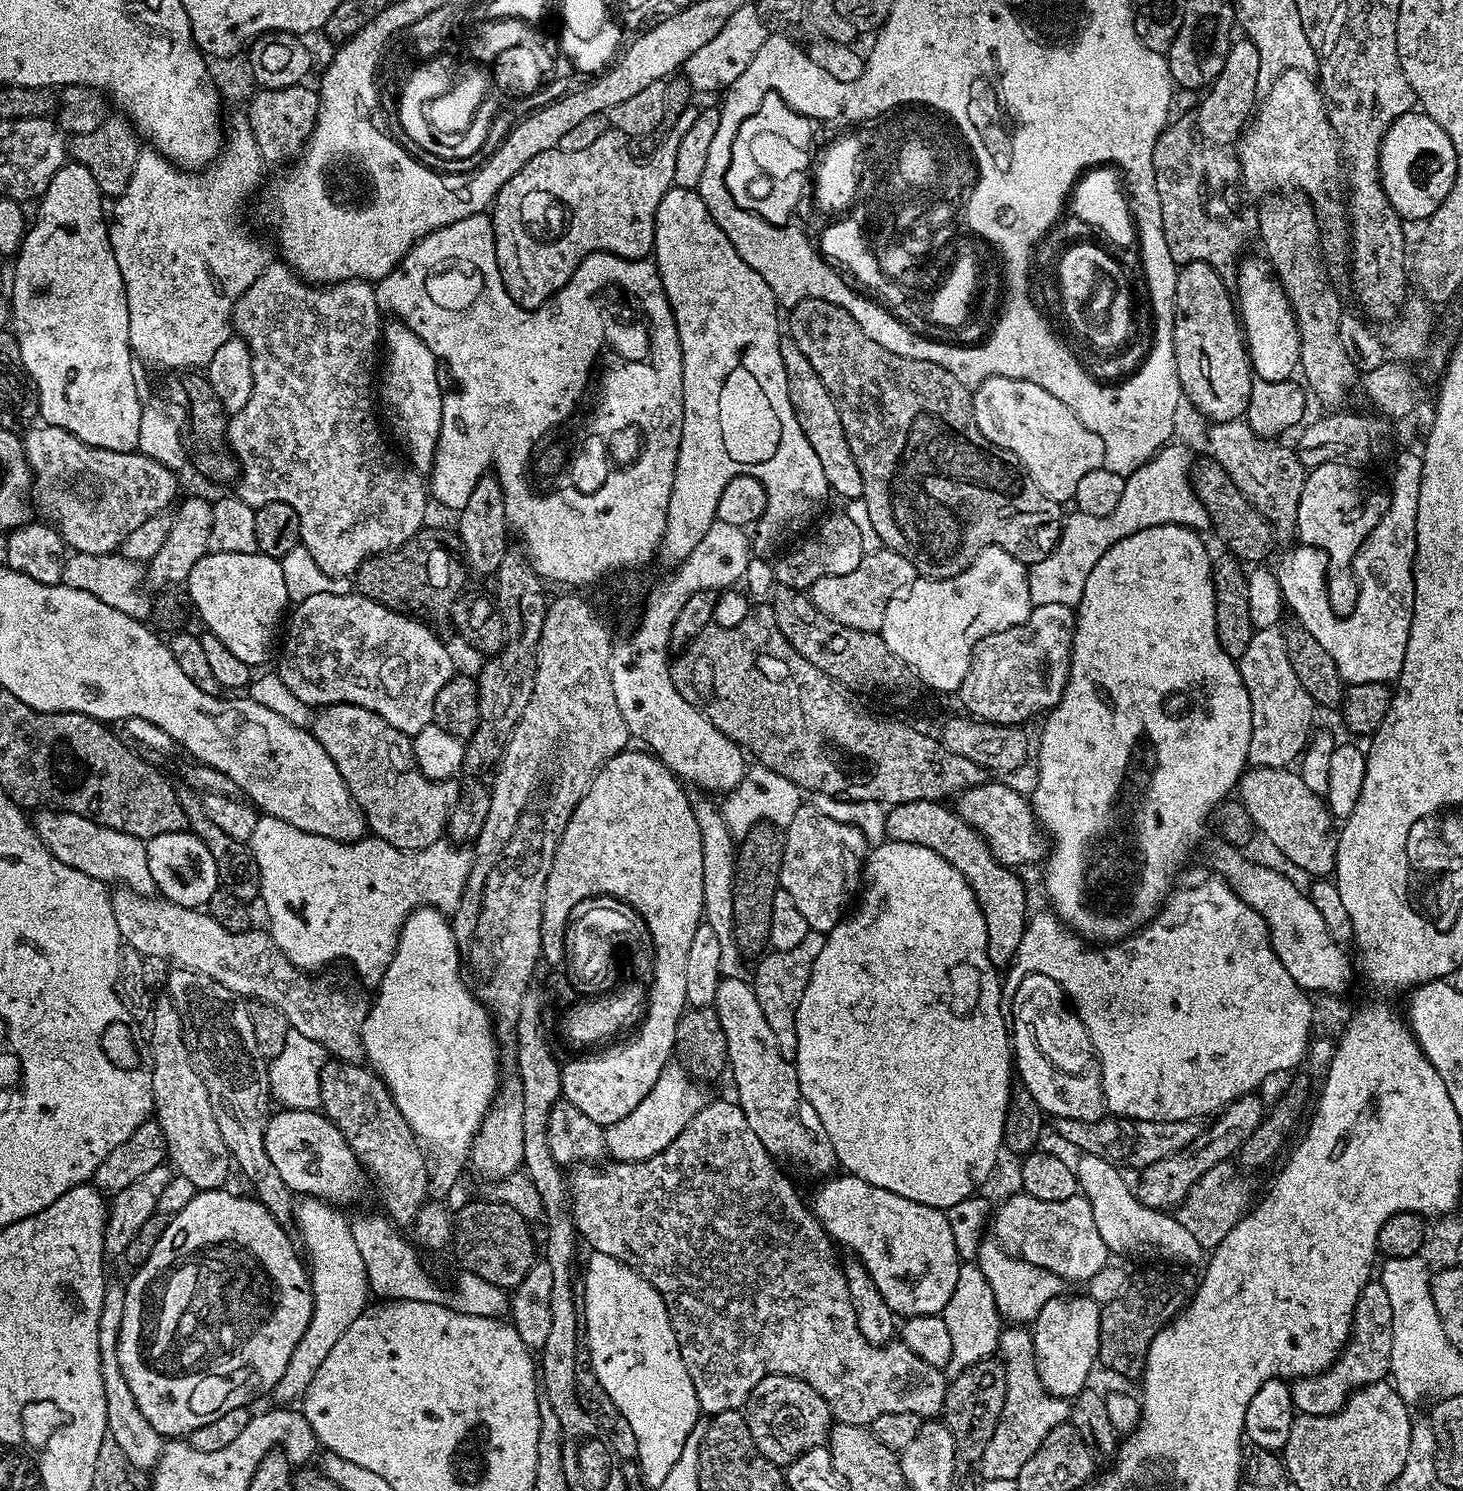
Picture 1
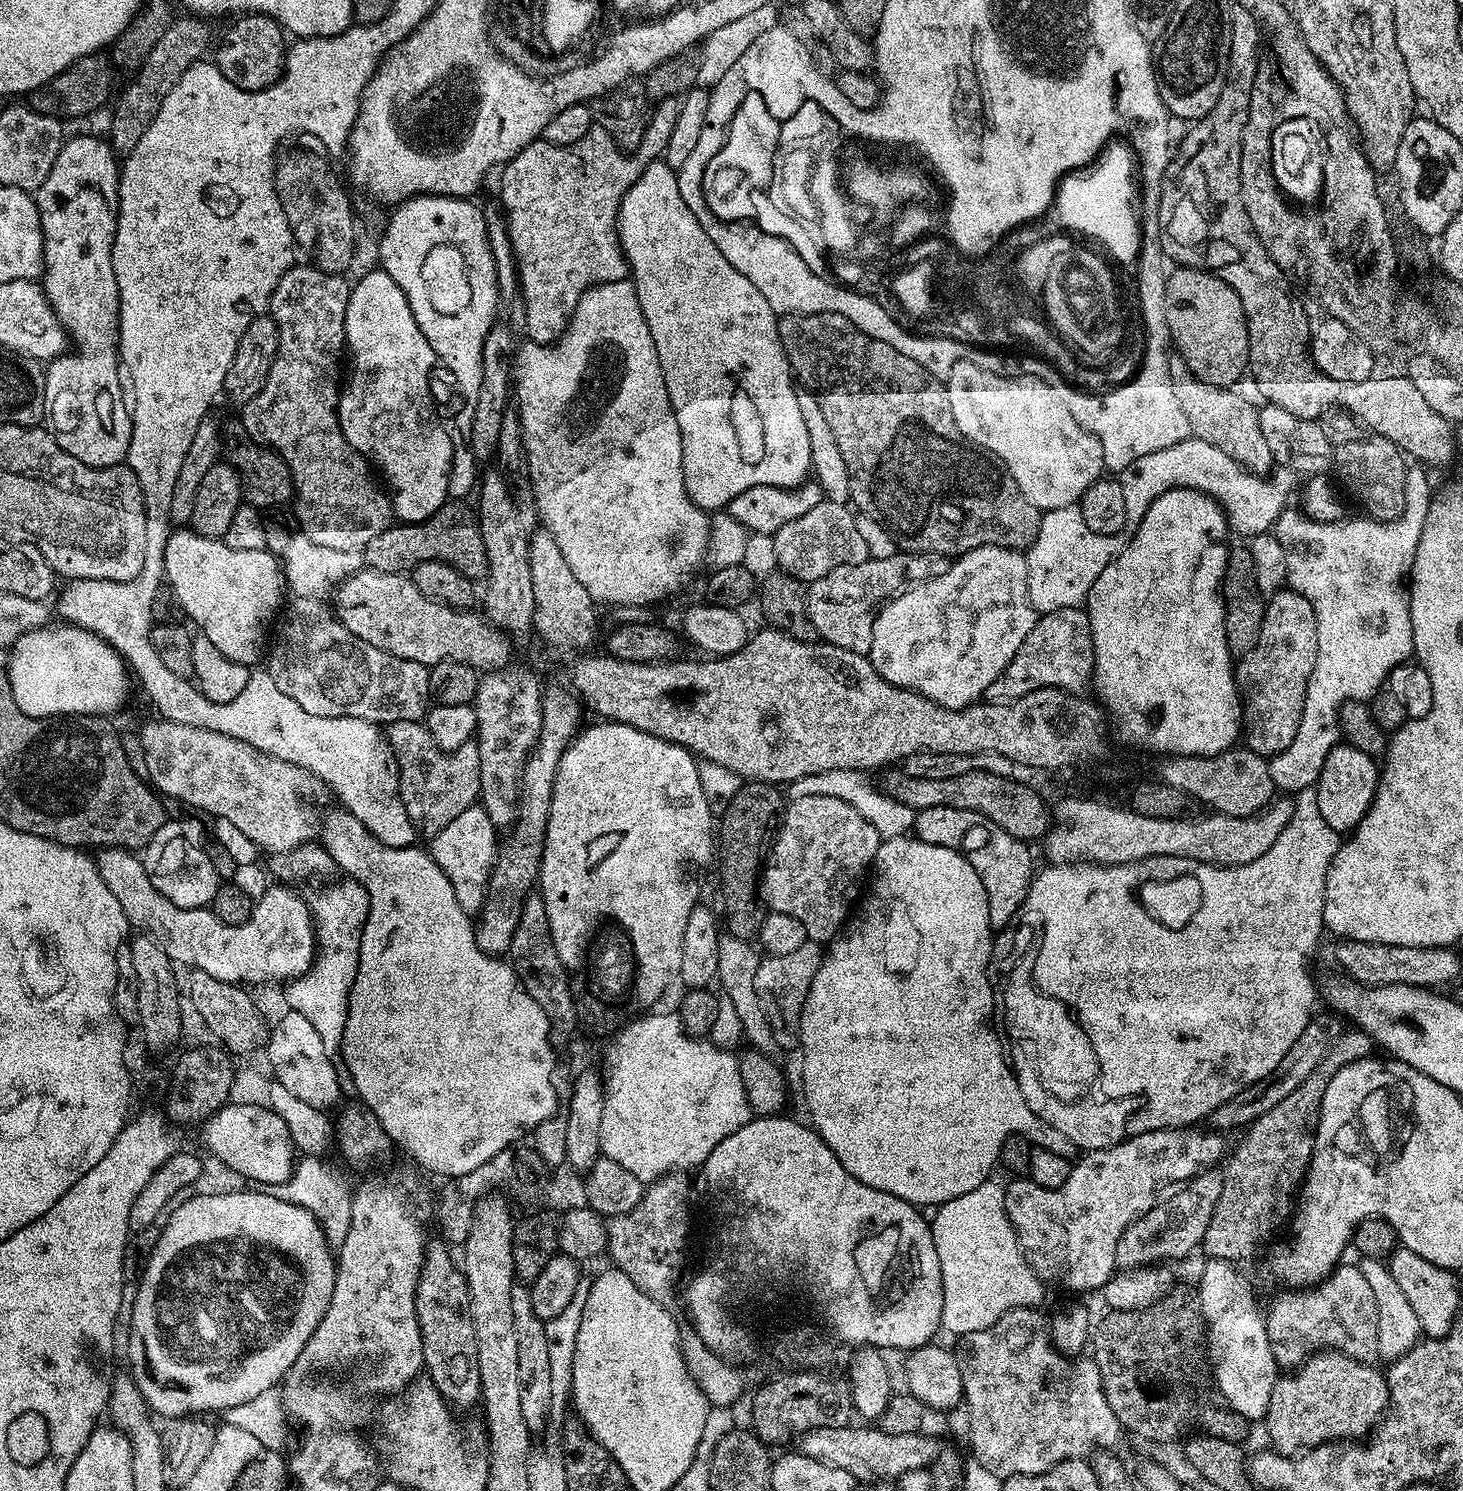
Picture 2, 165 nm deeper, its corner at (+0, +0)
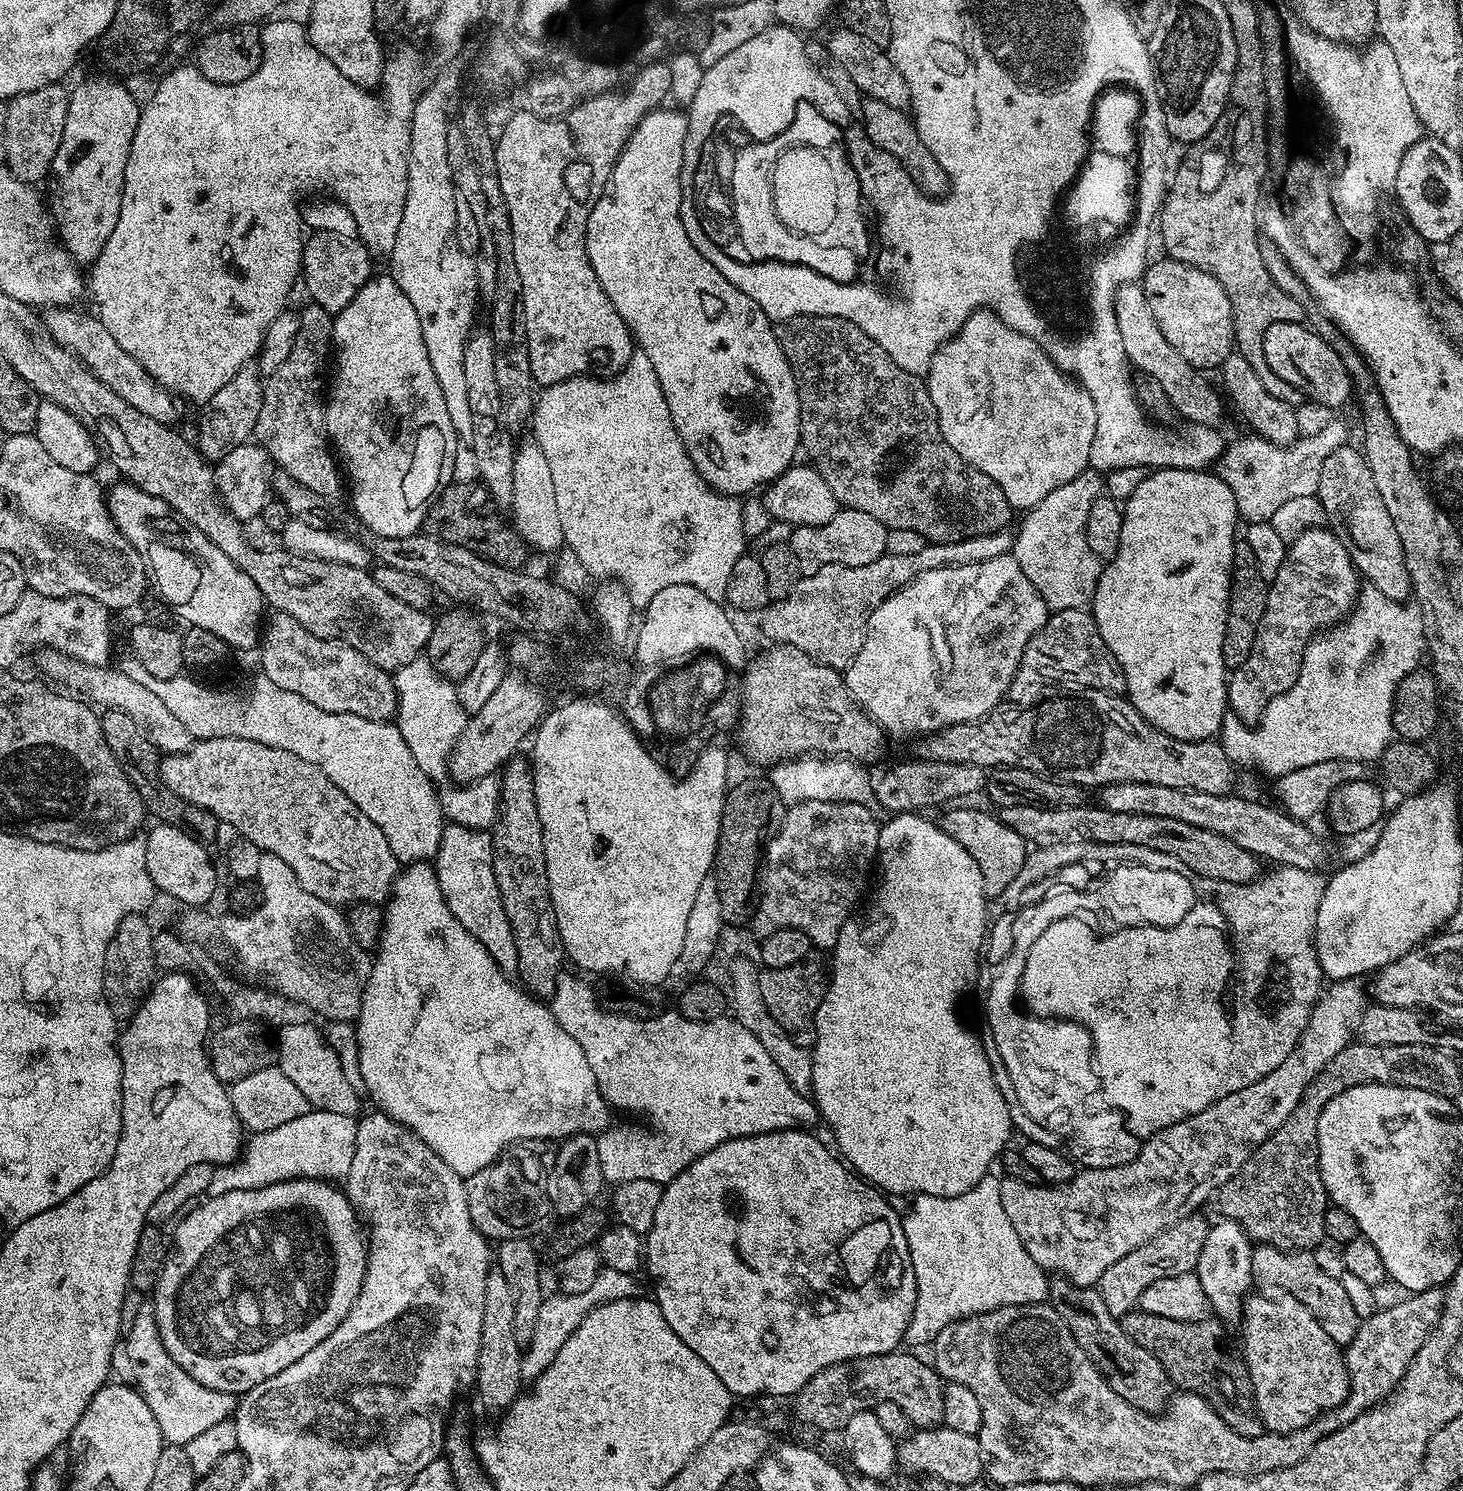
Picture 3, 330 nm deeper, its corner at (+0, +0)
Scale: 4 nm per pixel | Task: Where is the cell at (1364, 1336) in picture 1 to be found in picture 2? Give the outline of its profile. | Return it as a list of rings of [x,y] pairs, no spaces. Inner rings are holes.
[[[1341,1263],[1339,1266],[1332,1269],[1323,1280],[1319,1281],[1315,1286],[1305,1287],[1305,1292],[1298,1292],[1302,1290],[1292,1290],[1296,1292],[1284,1292],[1281,1296],[1276,1296],[1272,1300],[1272,1305],[1266,1308],[1266,1319],[1268,1322],[1268,1337],[1270,1338],[1270,1350],[1274,1350],[1274,1358],[1277,1365],[1284,1370],[1295,1370],[1317,1350],[1331,1350],[1334,1352],[1341,1352],[1355,1360],[1362,1360],[1365,1362],[1372,1362],[1380,1355],[1378,1350],[1378,1302],[1374,1298],[1374,1290],[1370,1290],[1370,1282],[1366,1282],[1366,1278],[1362,1274],[1362,1270],[1355,1264]]]

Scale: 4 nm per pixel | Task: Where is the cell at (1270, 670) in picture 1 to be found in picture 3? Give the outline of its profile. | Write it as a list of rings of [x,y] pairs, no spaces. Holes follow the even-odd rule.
[[[1313,526],[1298,534],[1298,538],[1288,544],[1282,570],[1278,570],[1276,577],[1269,583],[1266,610],[1262,614],[1262,622],[1258,622],[1254,650],[1250,650],[1250,658],[1246,658],[1242,666],[1231,669],[1227,677],[1228,707],[1231,715],[1251,726],[1260,719],[1266,706],[1270,706],[1270,702],[1278,698],[1278,694],[1286,694],[1286,690],[1290,690],[1290,686],[1294,686],[1298,678],[1304,651],[1312,637],[1331,628],[1333,624],[1340,623],[1356,607],[1356,597],[1359,596],[1361,587],[1362,580],[1354,562],[1335,532],[1324,526]]]

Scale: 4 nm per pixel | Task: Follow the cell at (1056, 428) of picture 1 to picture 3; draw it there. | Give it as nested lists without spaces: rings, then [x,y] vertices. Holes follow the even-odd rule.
[[[973,314],[969,316],[967,324],[961,325],[955,336],[945,342],[943,348],[939,348],[934,353],[928,371],[926,373],[926,383],[928,393],[934,402],[936,417],[940,423],[940,432],[944,436],[944,441],[949,444],[955,452],[959,454],[970,466],[982,470],[994,482],[998,482],[1000,489],[1006,494],[1010,506],[1014,510],[1027,510],[1032,508],[1050,490],[1058,490],[1068,486],[1072,476],[1080,472],[1080,468],[1089,467],[1088,451],[1094,446],[1094,434],[1096,433],[1096,407],[1094,398],[1088,396],[1088,391],[1079,386],[1074,386],[1068,380],[1064,380],[1065,373],[1058,370],[1055,363],[1050,362],[1049,357],[1043,355],[1039,348],[1035,347],[1031,340],[1022,334],[1011,331],[1005,324],[1000,322],[1000,317],[995,314]]]

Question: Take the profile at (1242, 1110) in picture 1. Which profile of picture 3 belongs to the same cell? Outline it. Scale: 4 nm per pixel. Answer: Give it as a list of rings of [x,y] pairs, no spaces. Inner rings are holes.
[[[1193,1214],[1174,1222],[1166,1230],[1162,1230],[1150,1242],[1130,1250],[1126,1258],[1118,1258],[1106,1274],[1102,1274],[1098,1285],[1102,1294],[1102,1302],[1106,1302],[1106,1310],[1117,1318],[1125,1316],[1139,1305],[1142,1290],[1150,1286],[1150,1282],[1158,1282],[1158,1278],[1170,1278],[1178,1274],[1186,1274],[1195,1269],[1198,1254],[1202,1254],[1202,1246],[1206,1243],[1206,1234],[1210,1227],[1200,1214]]]

